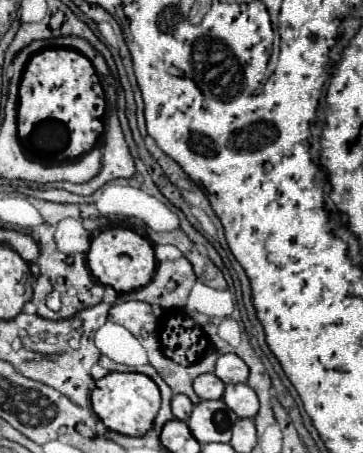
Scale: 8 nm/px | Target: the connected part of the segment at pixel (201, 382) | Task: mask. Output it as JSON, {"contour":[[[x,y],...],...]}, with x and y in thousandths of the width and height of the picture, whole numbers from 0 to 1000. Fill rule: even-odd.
{"contour":[[[565,823],[565,828],[548,828],[532,841],[532,859],[548,872],[548,881],[570,881],[576,885],[576,881],[609,881],[620,850],[587,823]]]}

